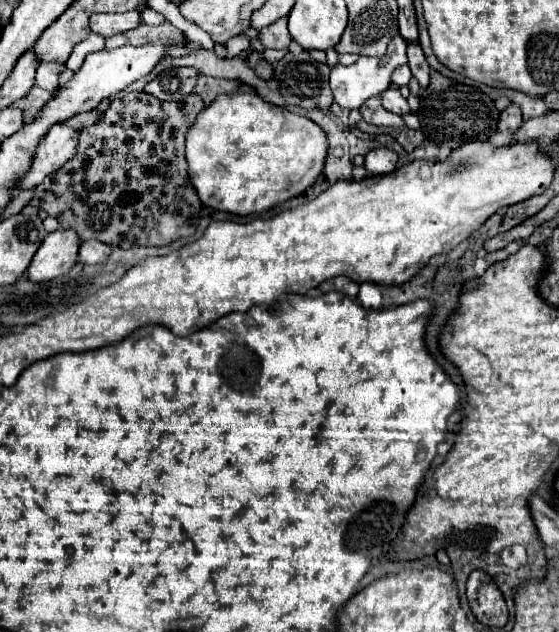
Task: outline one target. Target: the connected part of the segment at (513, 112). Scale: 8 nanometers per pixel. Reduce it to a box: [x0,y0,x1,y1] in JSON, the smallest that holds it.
[499,105,523,133]

